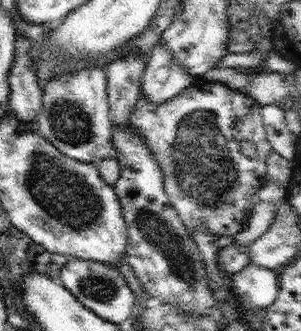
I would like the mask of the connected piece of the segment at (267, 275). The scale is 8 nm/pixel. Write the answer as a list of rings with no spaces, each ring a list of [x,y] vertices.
[[[249,263],[231,275],[231,290],[246,310],[266,308],[279,292],[278,270]]]

